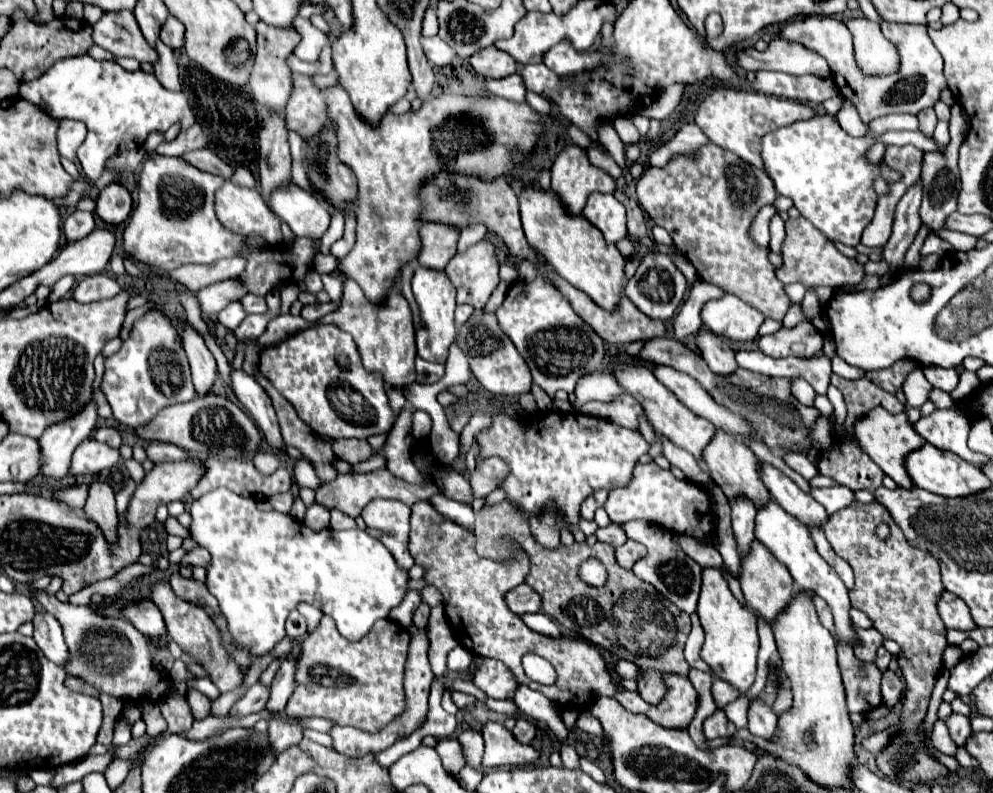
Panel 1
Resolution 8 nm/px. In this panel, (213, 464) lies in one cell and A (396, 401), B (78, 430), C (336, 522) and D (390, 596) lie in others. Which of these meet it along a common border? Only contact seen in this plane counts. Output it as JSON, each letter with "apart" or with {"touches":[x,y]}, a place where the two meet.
{"A":"apart","B":"apart","C":"apart","D":{"touches":[228,489]}}

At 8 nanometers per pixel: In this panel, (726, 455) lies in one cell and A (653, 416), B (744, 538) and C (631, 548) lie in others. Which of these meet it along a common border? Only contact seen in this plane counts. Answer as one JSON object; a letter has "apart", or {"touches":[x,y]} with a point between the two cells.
{"A":{"touches":[706,445]},"B":{"touches":[746,500]},"C":"apart"}

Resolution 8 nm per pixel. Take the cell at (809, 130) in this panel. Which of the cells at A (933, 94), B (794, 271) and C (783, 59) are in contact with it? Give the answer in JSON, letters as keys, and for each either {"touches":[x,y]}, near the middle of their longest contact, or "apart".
{"A":{"touches":[888,115]},"B":{"touches":[817,228]},"C":"apart"}

